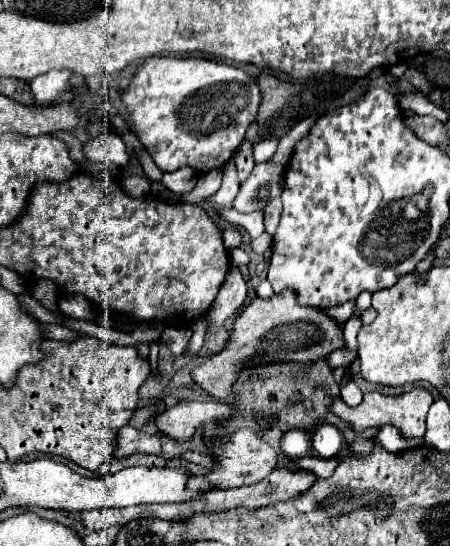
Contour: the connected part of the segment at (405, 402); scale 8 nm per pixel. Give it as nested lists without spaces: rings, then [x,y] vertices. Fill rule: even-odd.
[[[415,388],[401,396],[385,396],[379,392],[369,392],[363,396],[363,402],[357,408],[349,408],[343,402],[343,398],[333,398],[333,402],[329,404],[329,410],[337,418],[347,422],[355,430],[355,434],[361,434],[365,428],[381,428],[385,424],[393,424],[393,426],[401,428],[405,438],[421,438],[425,434],[425,416],[427,416],[427,410],[431,404],[433,404],[431,394],[423,388]]]

